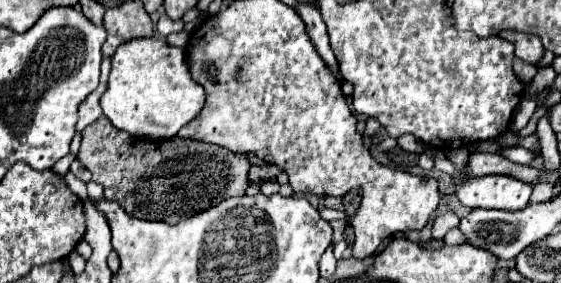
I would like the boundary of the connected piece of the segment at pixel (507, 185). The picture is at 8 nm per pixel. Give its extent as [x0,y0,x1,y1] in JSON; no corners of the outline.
[450,146,532,210]

